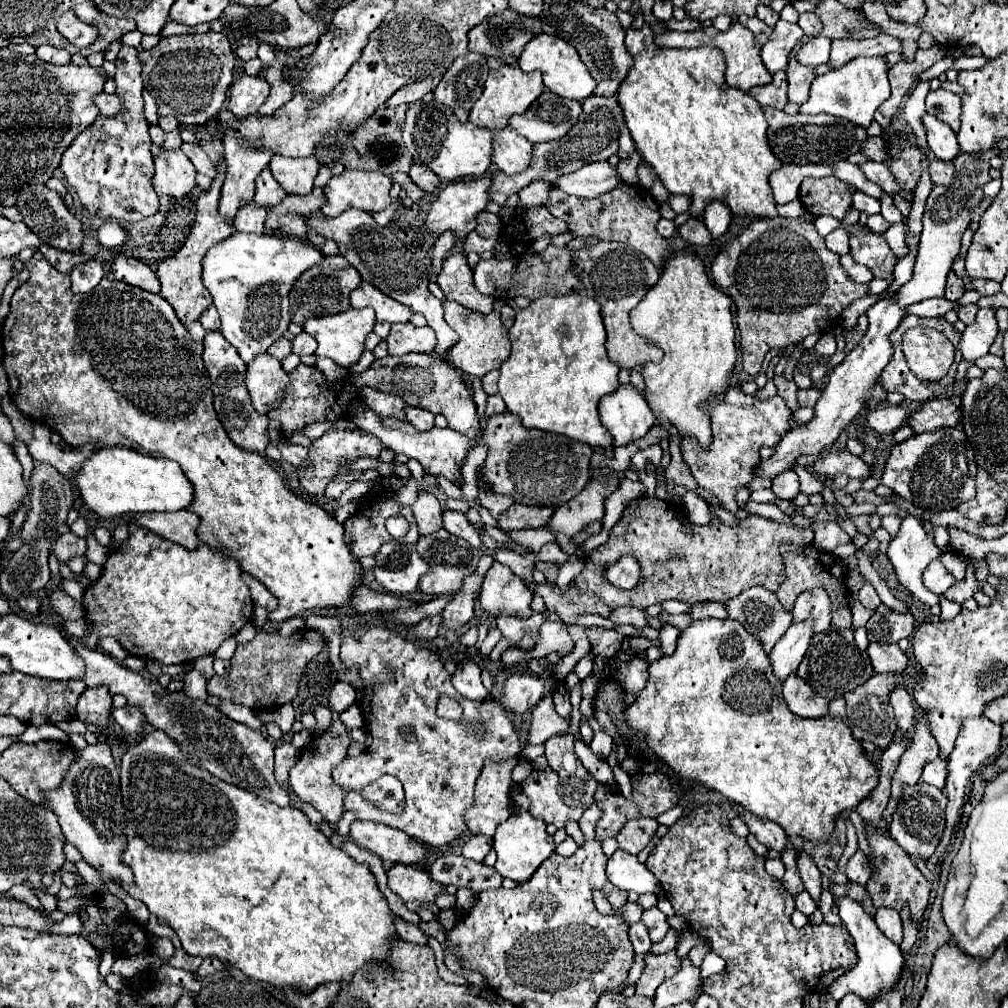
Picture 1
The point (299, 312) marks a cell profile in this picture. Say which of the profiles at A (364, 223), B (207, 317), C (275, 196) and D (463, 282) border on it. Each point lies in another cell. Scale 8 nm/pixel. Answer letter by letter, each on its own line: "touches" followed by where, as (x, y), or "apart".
A: touches (353, 266)
B: apart
C: apart
D: apart

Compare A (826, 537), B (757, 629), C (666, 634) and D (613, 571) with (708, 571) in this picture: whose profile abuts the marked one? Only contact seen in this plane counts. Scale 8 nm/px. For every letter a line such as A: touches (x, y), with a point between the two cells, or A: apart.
A: touches (813, 534)
B: touches (750, 587)
C: apart
D: touches (619, 586)

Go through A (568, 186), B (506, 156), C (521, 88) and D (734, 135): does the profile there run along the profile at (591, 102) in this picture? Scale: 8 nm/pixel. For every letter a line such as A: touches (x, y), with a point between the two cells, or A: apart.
A: touches (579, 168)
B: touches (522, 171)
C: apart
D: touches (621, 108)

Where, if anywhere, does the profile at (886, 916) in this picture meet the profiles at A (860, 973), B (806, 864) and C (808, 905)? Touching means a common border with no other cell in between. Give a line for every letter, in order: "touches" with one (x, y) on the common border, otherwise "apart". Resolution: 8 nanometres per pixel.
A: touches (884, 933)
B: apart
C: apart

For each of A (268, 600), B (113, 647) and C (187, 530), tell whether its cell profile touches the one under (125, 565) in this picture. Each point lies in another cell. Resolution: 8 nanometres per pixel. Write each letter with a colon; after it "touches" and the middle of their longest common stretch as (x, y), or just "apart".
A: touches (248, 589)
B: touches (115, 639)
C: touches (164, 537)

